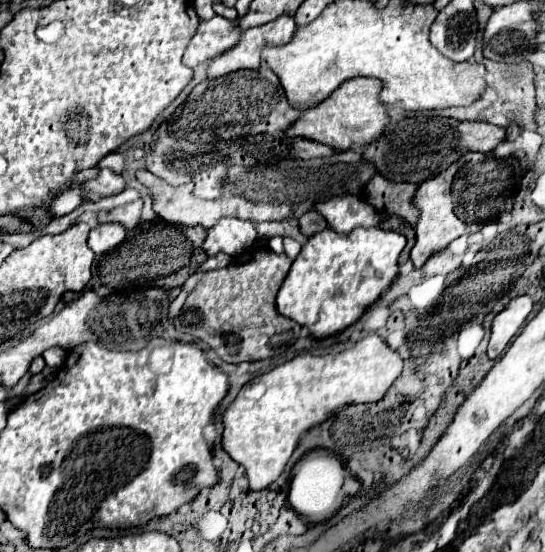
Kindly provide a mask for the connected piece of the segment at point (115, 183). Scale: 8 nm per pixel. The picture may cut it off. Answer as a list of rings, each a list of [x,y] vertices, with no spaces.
[[[102,168],[100,176],[94,178],[94,180],[86,180],[84,186],[90,190],[88,198],[92,202],[98,202],[102,198],[108,198],[108,196],[116,196],[120,194],[124,188],[126,188],[126,182],[120,174],[108,170],[108,168]]]

